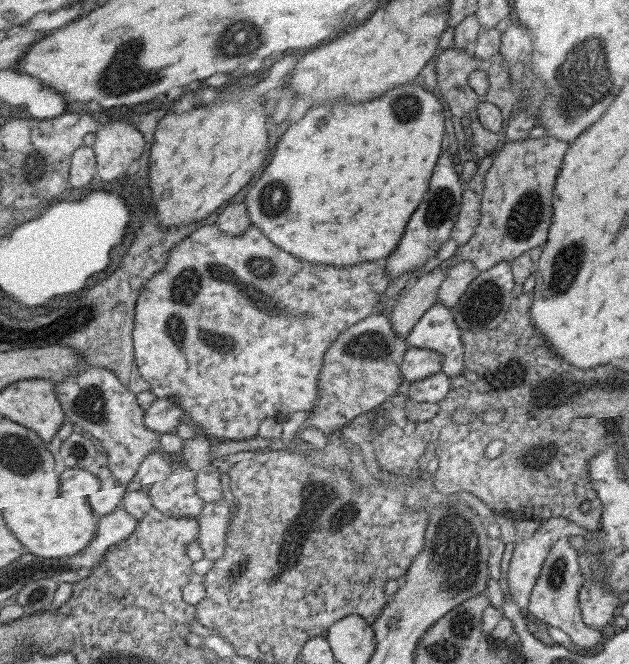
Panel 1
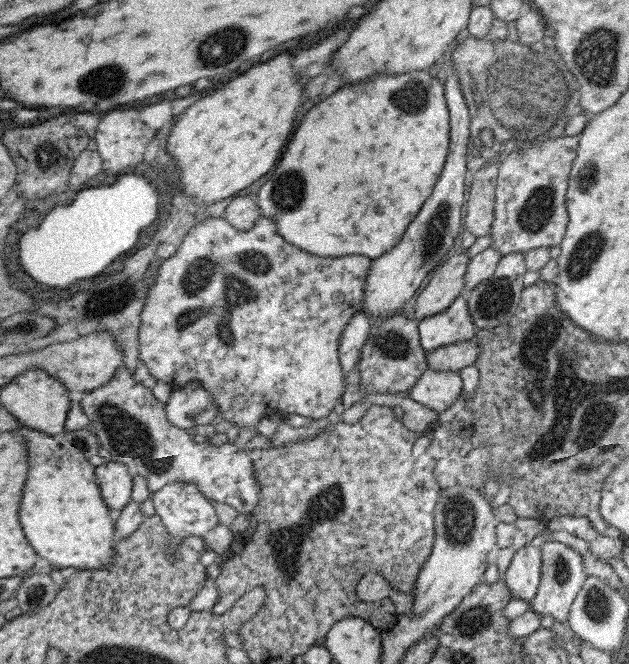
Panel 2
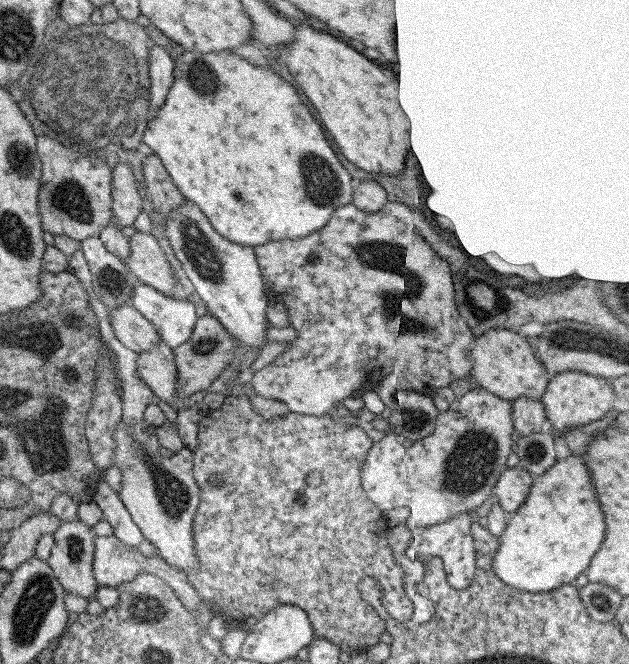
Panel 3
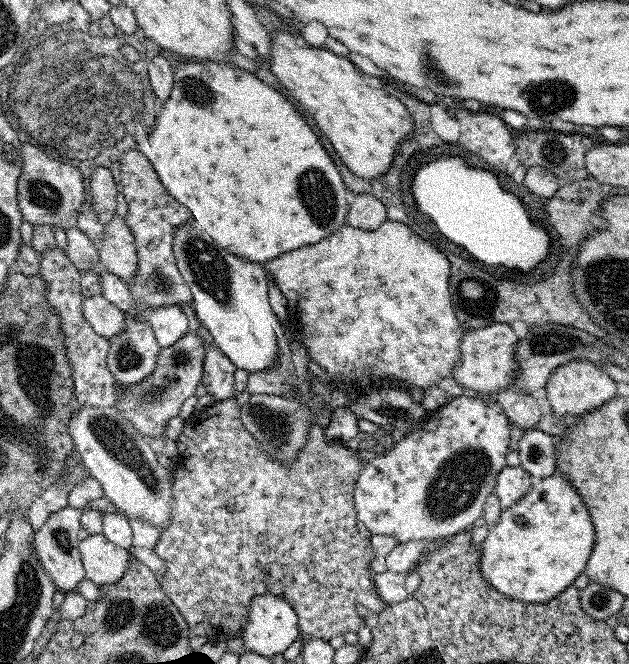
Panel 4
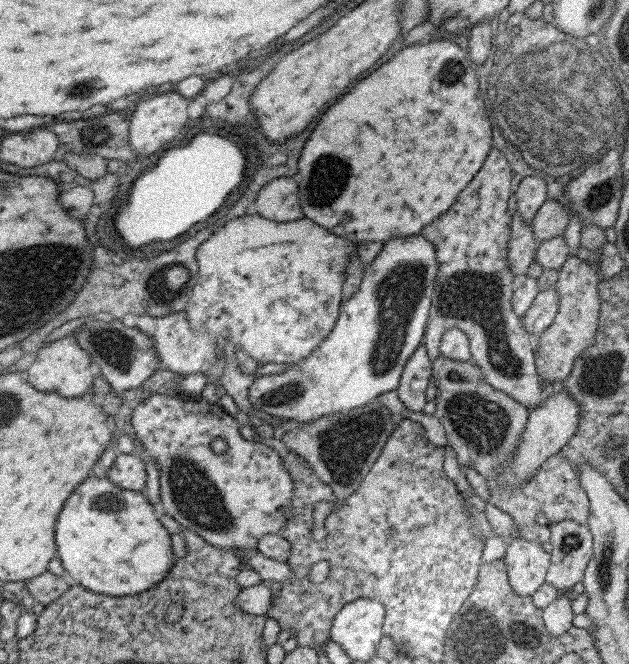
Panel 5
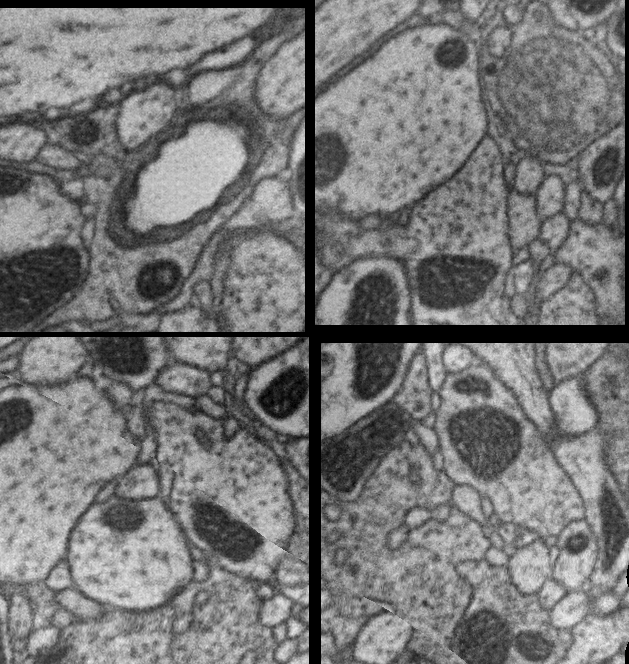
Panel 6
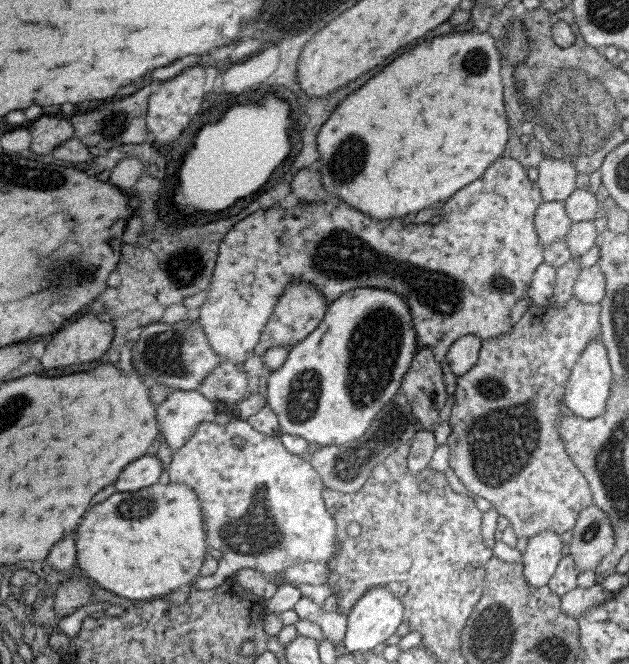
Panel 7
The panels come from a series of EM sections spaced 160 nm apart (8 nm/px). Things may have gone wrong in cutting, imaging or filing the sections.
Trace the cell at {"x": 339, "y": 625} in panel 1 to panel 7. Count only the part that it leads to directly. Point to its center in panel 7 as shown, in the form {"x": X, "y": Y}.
{"x": 375, "y": 617}

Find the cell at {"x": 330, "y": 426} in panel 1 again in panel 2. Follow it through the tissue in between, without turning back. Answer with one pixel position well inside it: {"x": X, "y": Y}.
{"x": 390, "y": 360}

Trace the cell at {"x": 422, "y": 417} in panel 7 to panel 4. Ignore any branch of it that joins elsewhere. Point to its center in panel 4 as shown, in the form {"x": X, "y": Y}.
{"x": 220, "y": 373}

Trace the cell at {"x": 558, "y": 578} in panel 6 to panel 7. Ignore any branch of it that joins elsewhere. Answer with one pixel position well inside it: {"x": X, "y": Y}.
{"x": 592, "y": 537}

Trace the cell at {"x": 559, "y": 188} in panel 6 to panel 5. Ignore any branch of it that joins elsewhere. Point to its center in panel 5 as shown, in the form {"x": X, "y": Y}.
{"x": 551, "y": 220}

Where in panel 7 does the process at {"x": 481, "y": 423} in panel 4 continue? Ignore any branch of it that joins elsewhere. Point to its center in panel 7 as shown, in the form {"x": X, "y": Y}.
{"x": 262, "y": 507}

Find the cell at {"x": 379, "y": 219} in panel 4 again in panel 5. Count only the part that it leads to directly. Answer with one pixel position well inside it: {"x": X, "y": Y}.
{"x": 278, "y": 201}

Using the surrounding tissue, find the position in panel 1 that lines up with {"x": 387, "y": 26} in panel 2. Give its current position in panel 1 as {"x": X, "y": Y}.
{"x": 385, "y": 28}

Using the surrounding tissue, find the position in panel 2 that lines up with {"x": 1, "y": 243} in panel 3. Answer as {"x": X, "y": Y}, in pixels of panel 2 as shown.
{"x": 616, "y": 253}

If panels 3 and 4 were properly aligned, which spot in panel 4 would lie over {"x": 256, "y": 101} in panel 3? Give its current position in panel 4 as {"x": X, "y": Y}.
{"x": 262, "y": 122}

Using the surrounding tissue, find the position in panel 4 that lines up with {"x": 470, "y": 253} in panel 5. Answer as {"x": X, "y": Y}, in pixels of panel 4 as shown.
{"x": 152, "y": 242}

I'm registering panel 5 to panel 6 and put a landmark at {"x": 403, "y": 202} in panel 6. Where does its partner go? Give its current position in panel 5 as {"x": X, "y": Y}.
{"x": 416, "y": 215}

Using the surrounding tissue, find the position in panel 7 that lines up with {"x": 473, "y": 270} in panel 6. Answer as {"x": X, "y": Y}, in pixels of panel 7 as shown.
{"x": 486, "y": 283}

